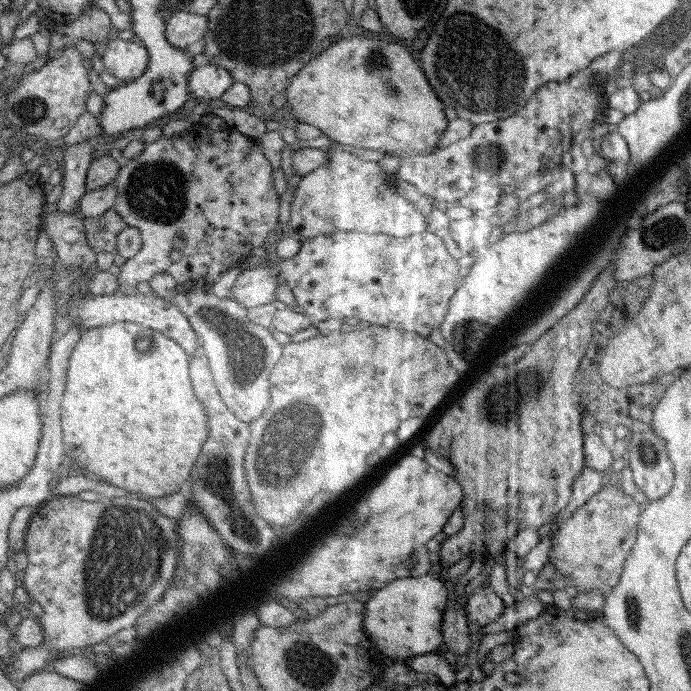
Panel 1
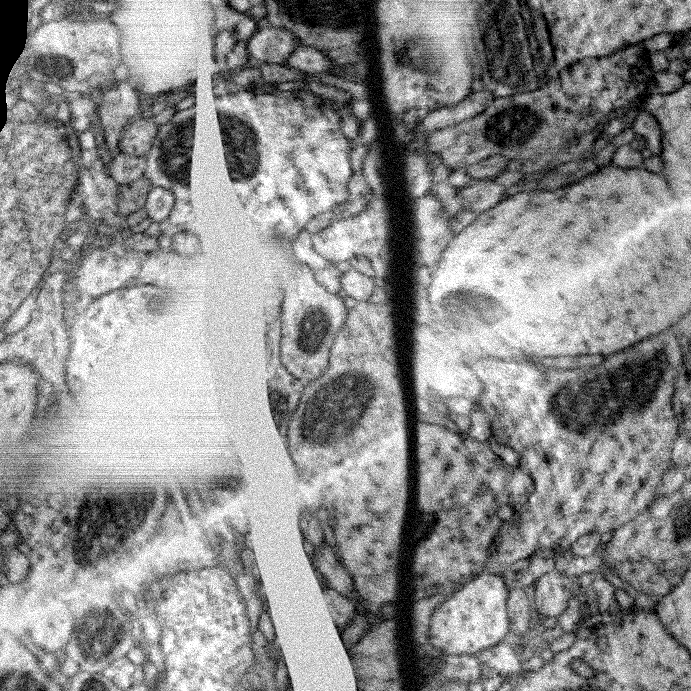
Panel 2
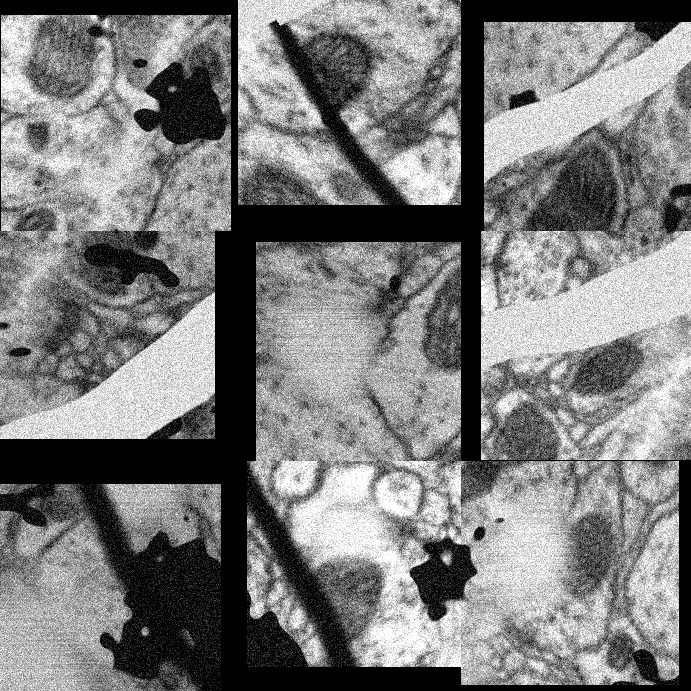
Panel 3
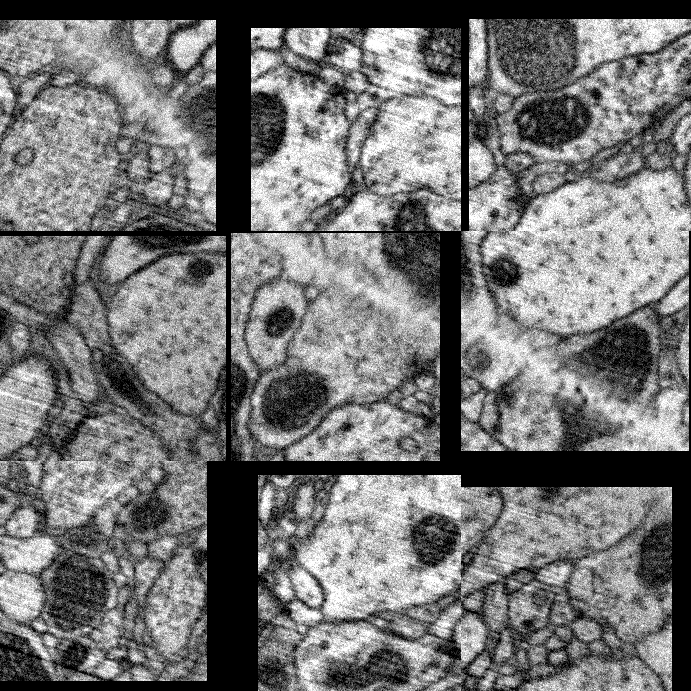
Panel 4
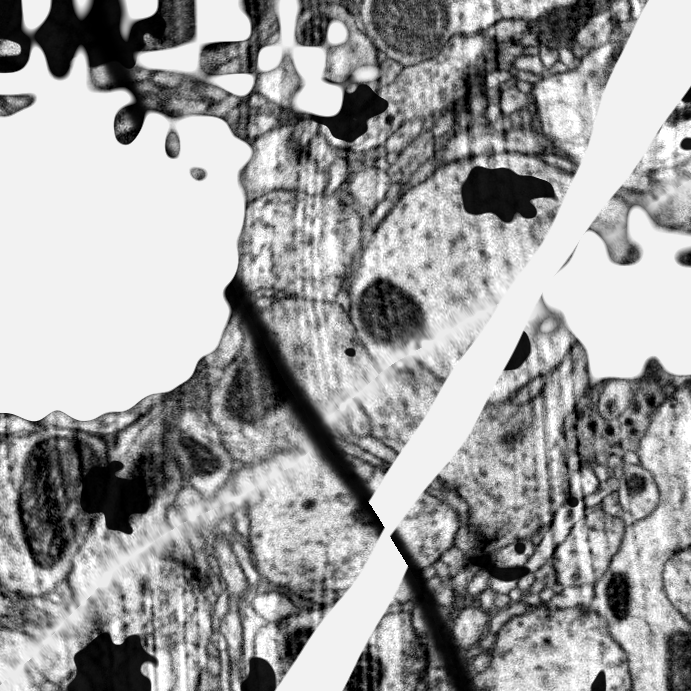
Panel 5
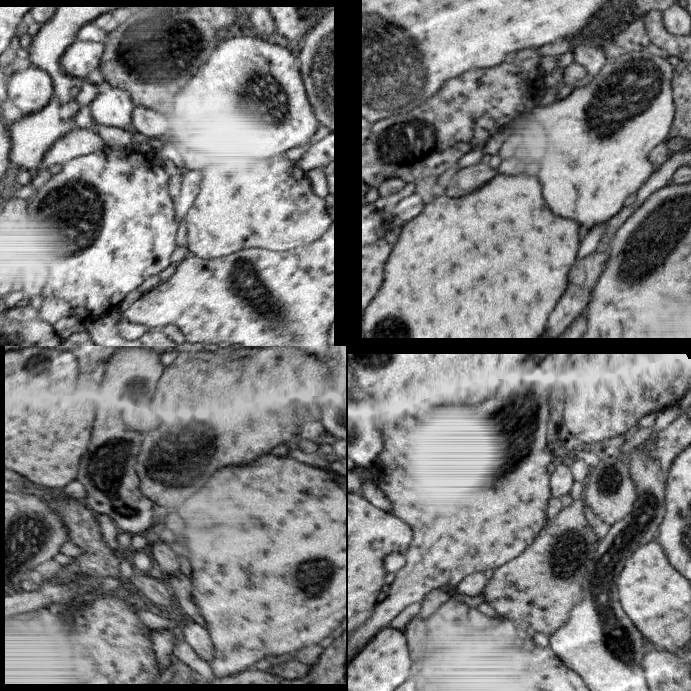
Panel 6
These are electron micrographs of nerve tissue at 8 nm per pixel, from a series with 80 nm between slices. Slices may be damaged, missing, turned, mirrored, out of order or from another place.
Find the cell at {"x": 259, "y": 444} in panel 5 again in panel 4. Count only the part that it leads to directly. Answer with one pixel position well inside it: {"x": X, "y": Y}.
{"x": 352, "y": 348}

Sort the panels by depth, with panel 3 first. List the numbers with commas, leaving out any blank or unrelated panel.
3, 4, 6, 2, 1, 5

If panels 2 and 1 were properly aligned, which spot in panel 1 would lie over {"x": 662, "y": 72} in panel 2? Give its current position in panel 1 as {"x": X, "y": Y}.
{"x": 626, "y": 91}

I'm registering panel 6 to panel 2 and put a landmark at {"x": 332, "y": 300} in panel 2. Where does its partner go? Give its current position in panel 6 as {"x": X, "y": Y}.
{"x": 156, "y": 352}

